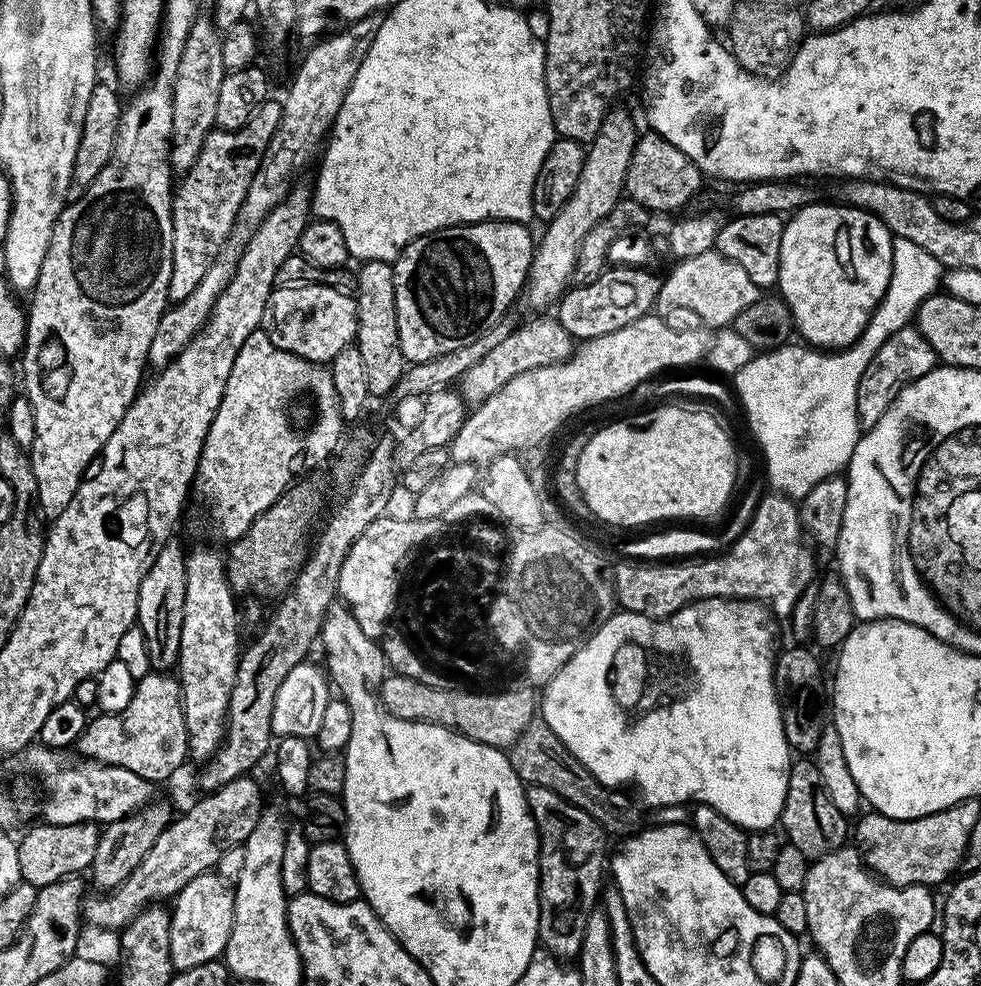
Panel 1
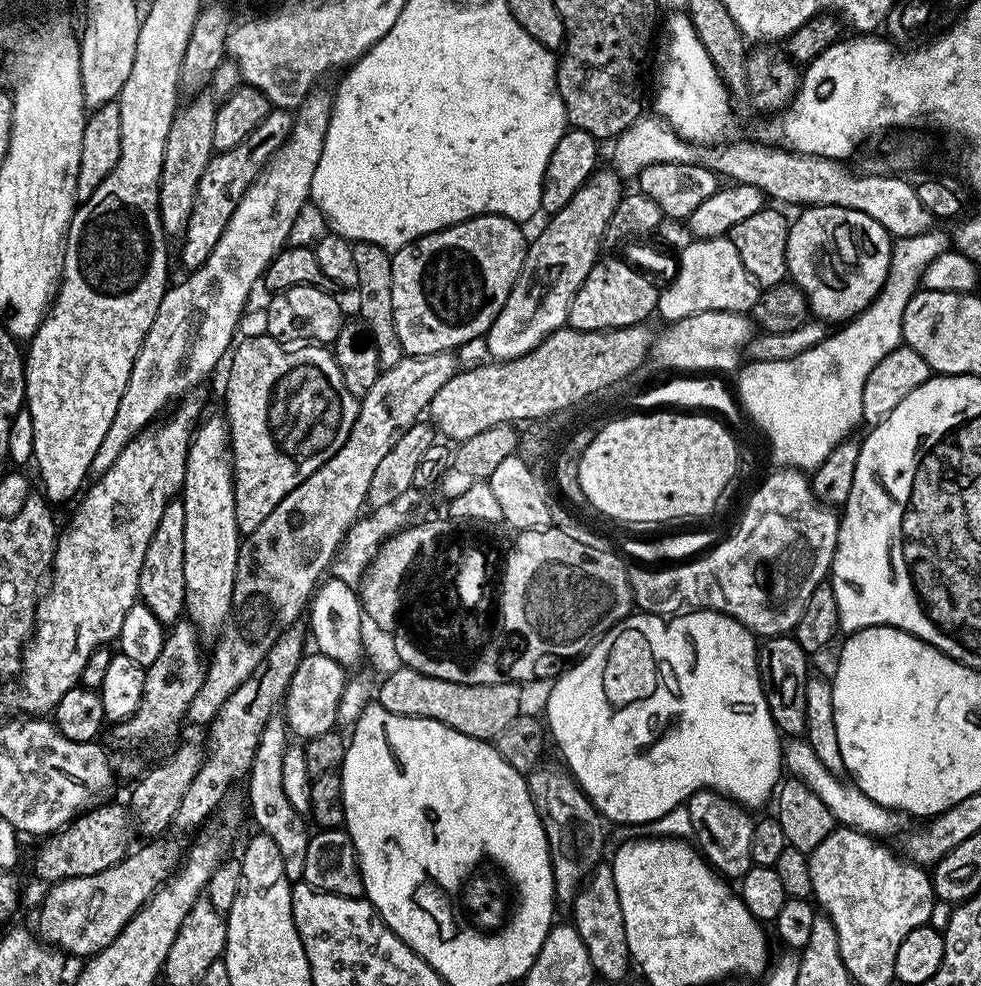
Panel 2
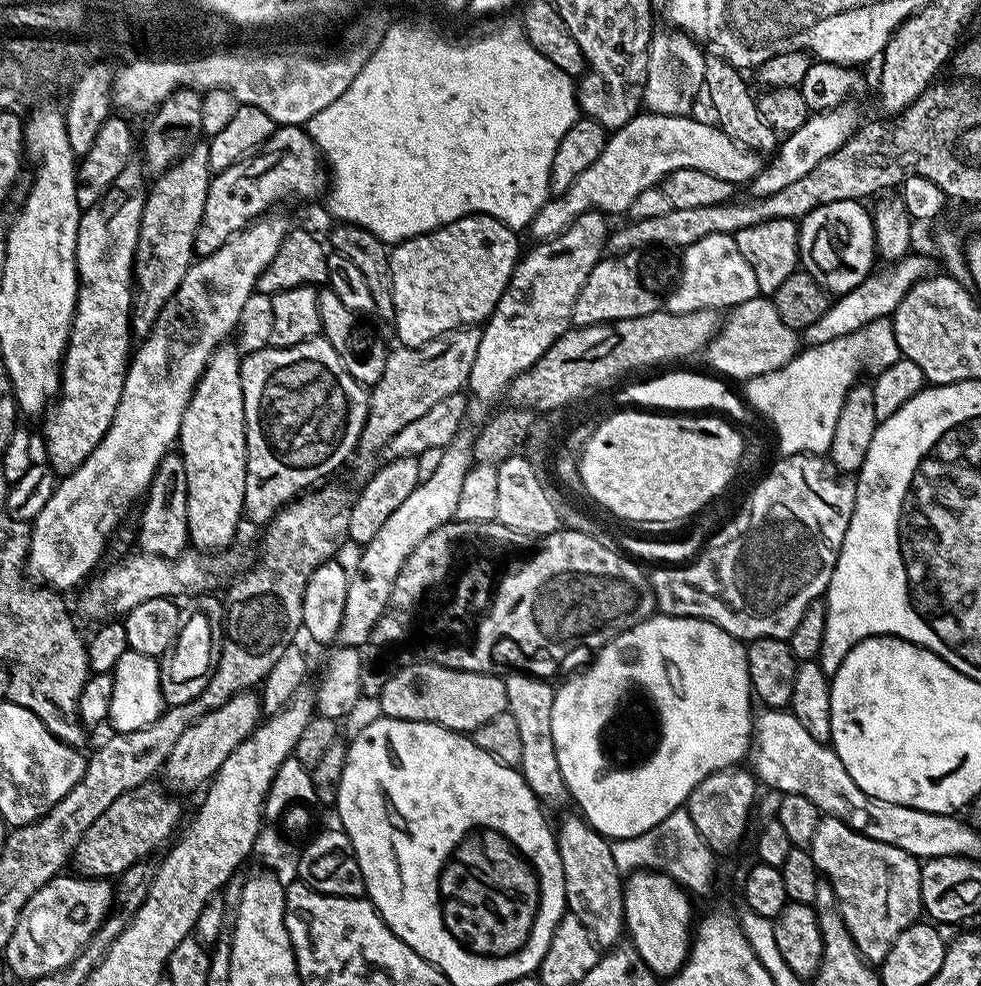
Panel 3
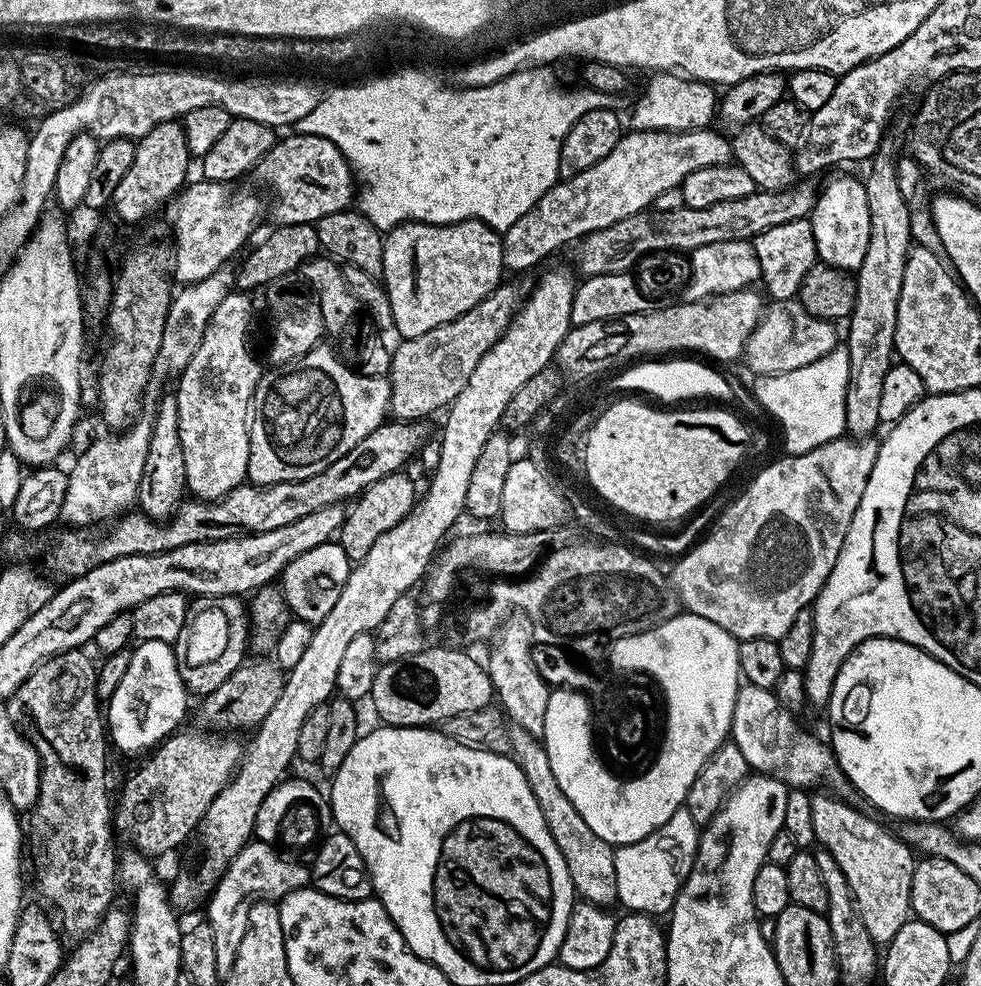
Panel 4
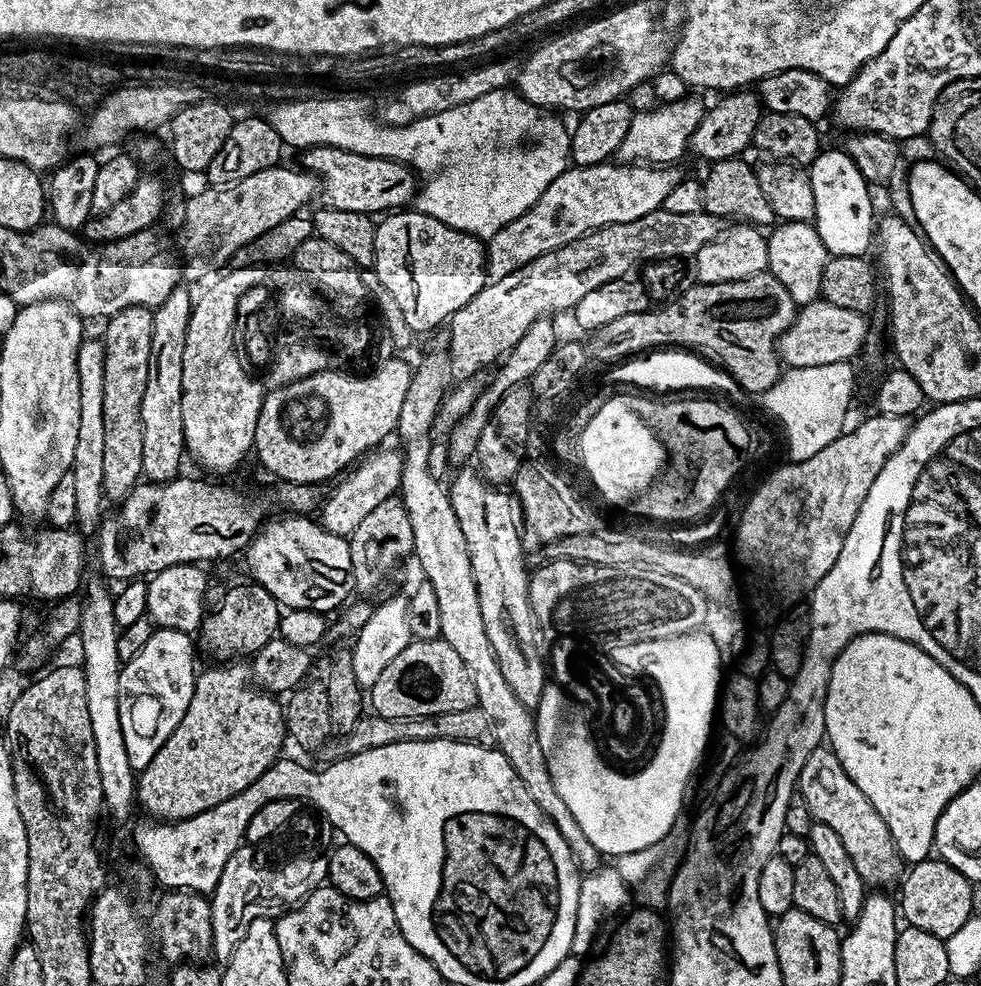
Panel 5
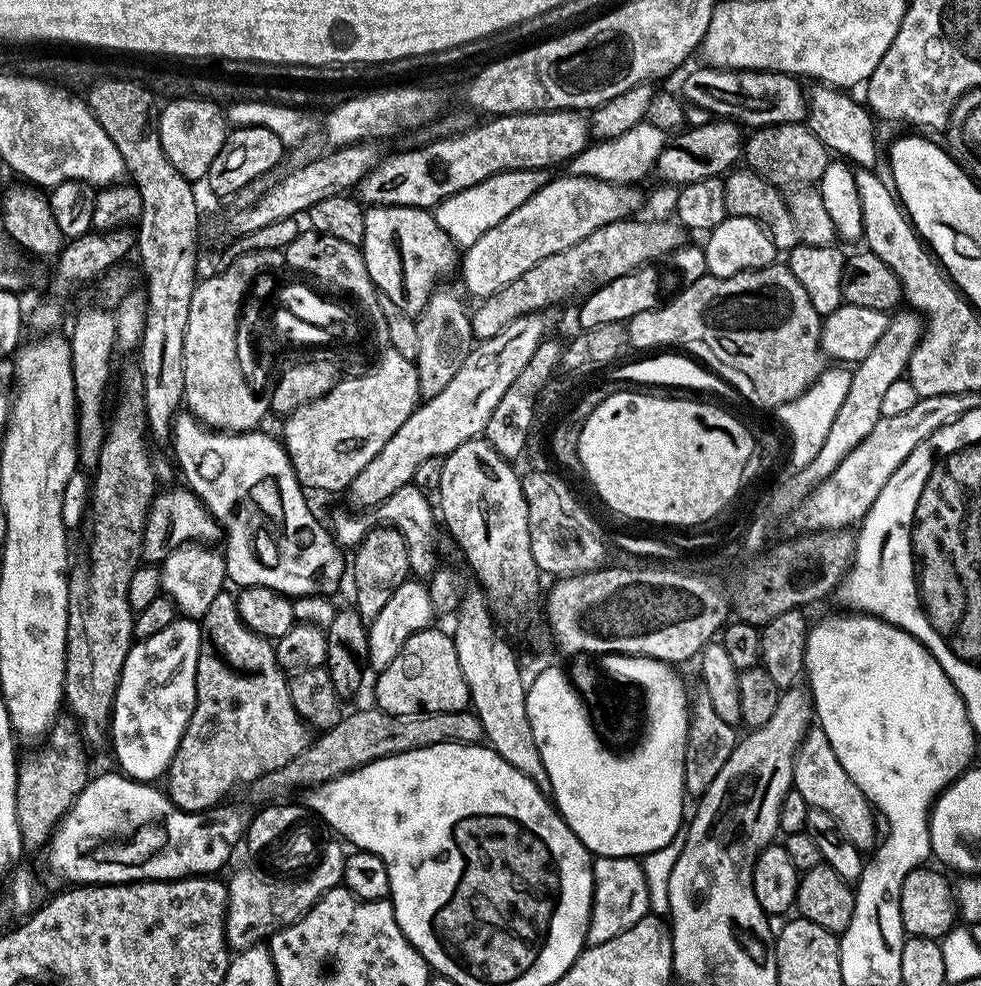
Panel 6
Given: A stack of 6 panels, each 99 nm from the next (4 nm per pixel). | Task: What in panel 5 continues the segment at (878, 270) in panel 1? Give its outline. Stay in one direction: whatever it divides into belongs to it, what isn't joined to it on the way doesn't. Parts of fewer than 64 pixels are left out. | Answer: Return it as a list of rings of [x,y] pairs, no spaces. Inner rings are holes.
[[[821,151],[807,169],[810,186],[814,186],[816,210],[815,226],[818,238],[832,256],[863,256],[874,244],[874,216],[872,220],[872,192],[858,166],[847,151]]]

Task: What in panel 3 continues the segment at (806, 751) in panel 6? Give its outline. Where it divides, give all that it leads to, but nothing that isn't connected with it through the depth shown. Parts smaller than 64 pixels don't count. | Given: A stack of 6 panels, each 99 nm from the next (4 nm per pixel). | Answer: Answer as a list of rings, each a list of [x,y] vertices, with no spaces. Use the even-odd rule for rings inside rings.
[[[824,816],[818,822],[810,851],[814,866],[832,884],[850,938],[854,938],[865,960],[878,966],[890,954],[894,938],[921,919],[921,861],[906,854],[906,850],[898,850],[898,846],[866,838],[866,834],[856,832],[833,816]]]

